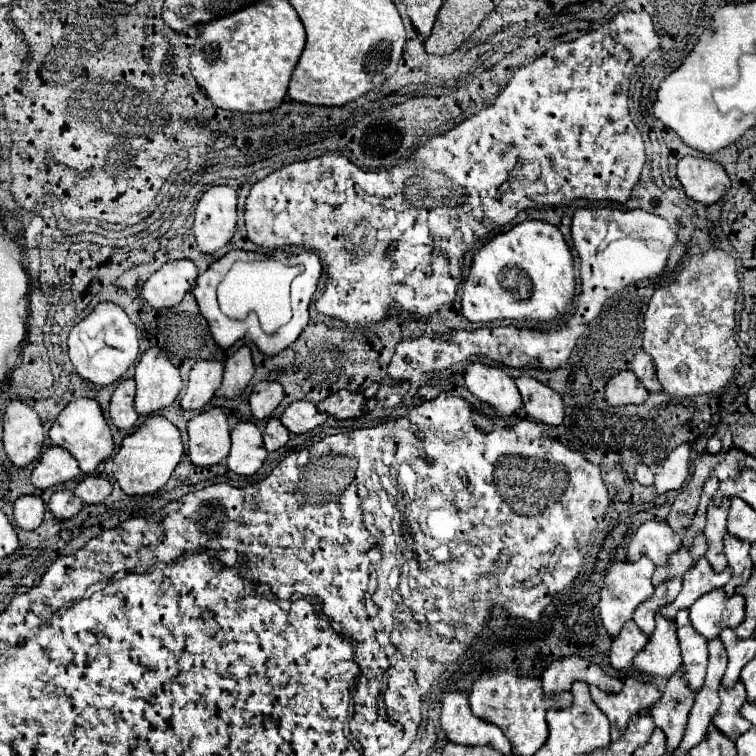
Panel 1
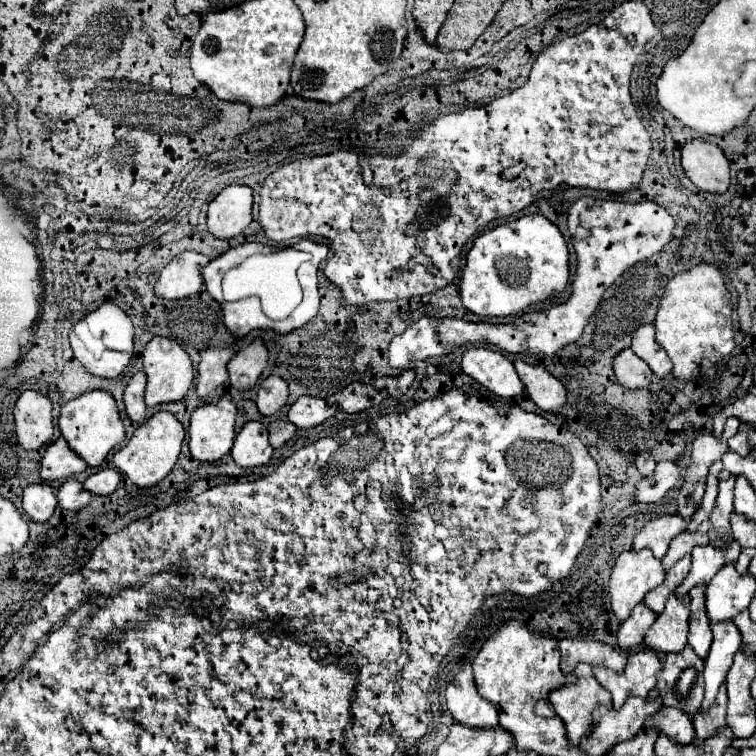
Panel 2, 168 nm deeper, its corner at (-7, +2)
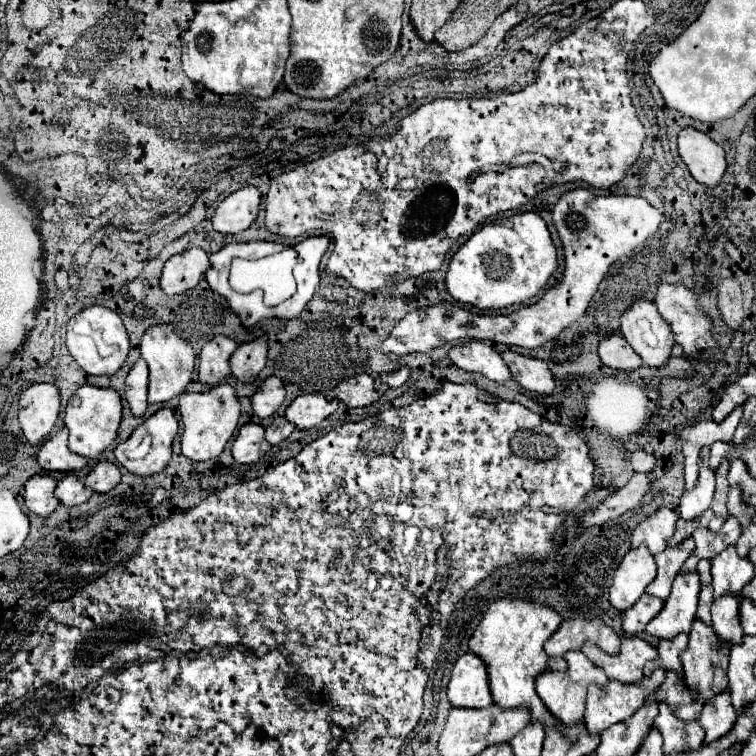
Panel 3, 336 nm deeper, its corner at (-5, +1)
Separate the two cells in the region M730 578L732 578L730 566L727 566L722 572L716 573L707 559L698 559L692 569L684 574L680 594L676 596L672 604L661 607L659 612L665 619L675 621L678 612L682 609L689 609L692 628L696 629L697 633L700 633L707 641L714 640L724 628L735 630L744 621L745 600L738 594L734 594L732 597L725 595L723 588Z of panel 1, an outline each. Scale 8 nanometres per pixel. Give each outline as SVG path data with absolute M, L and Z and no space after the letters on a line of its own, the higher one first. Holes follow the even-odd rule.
M698 559L692 569L684 574L680 594L676 596L672 604L661 607L659 612L665 619L675 621L678 612L682 609L690 610L690 606L706 593L724 588L730 578L732 578L730 566L727 566L722 572L716 573L712 570L712 566L707 559Z
M723 588L706 593L689 610L692 628L707 641L714 640L724 628L735 630L744 621L744 616L744 597L738 594L728 597Z

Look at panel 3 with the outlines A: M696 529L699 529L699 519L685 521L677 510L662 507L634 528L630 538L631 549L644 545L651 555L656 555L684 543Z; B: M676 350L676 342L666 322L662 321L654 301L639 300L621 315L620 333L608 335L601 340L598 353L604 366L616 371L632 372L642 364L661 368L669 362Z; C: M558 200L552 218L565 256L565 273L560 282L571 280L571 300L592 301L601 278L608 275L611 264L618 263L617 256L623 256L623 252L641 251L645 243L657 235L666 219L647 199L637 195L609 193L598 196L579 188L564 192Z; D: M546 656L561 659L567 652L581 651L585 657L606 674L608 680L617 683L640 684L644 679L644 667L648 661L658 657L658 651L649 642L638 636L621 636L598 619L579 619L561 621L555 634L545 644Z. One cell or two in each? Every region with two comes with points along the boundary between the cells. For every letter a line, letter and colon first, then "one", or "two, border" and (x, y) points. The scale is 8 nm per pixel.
A: two, border (680, 517), (676, 521), (674, 531), (668, 538), (668, 547)
B: two, border (620, 332), (631, 348), (644, 363)
C: one
D: two, border (621, 636), (620, 648), (614, 655), (606, 653), (591, 642), (587, 642), (581, 650)

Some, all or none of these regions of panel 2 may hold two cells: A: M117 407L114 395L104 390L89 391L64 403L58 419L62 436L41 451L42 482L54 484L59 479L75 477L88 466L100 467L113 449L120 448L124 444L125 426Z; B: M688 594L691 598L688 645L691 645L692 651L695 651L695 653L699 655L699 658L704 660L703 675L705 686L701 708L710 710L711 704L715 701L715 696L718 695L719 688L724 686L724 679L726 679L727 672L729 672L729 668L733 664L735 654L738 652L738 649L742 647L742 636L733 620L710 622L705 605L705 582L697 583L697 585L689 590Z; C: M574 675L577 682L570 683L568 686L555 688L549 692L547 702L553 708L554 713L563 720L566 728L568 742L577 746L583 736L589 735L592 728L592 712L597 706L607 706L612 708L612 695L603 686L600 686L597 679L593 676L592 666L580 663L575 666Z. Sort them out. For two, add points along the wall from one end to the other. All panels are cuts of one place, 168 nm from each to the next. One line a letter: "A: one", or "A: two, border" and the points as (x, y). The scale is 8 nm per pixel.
A: two, border (61, 436), (67, 441), (68, 446), (88, 465)
B: two, border (711, 623), (709, 625), (712, 641), (705, 659)
C: one

